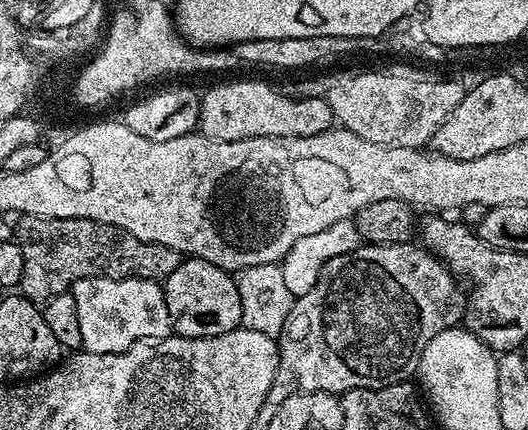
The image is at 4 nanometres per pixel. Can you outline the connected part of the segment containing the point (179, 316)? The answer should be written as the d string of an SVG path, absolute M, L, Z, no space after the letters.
M184 258L173 273L162 280L165 305L169 309L172 332L180 339L204 339L236 330L242 324L241 293L237 293L236 276L222 271L204 259Z

